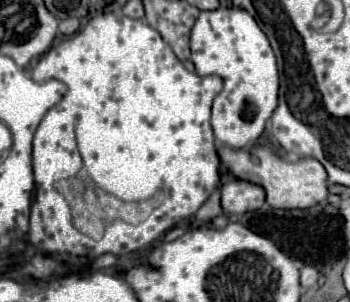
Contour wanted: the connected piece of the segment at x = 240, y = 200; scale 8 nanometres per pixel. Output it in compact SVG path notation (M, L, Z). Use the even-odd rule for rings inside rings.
M232 179L222 185L222 209L228 215L242 215L246 211L256 211L264 205L266 191L250 181Z

